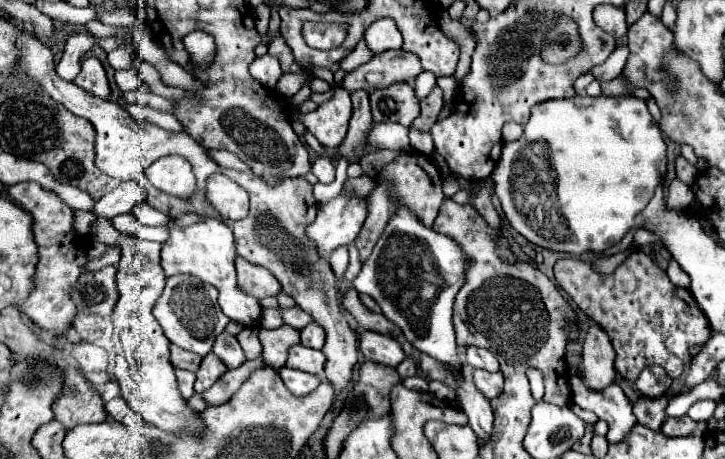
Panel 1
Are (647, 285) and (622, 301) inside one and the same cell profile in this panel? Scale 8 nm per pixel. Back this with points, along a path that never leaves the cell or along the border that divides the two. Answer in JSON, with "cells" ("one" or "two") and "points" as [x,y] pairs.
{"cells":"one","points":[[644,288]]}

